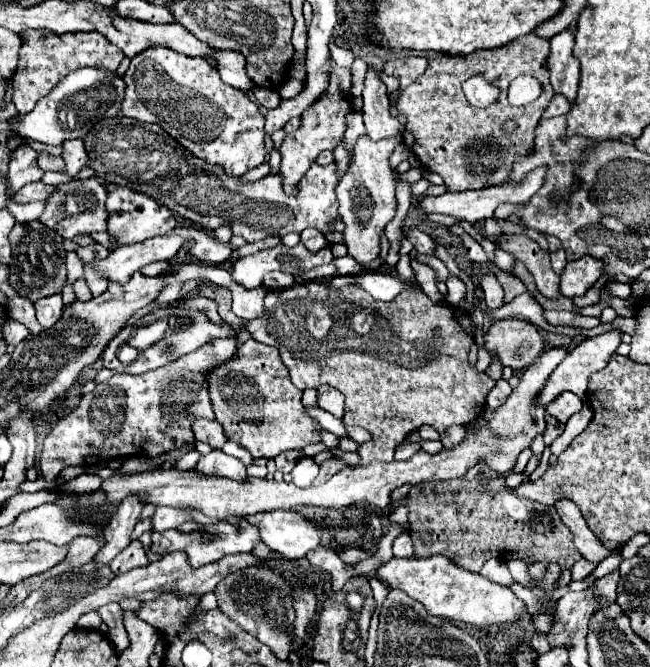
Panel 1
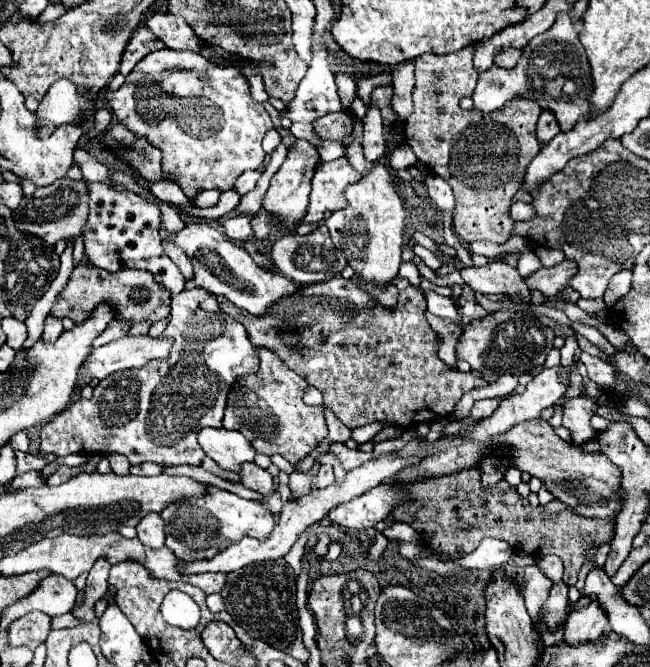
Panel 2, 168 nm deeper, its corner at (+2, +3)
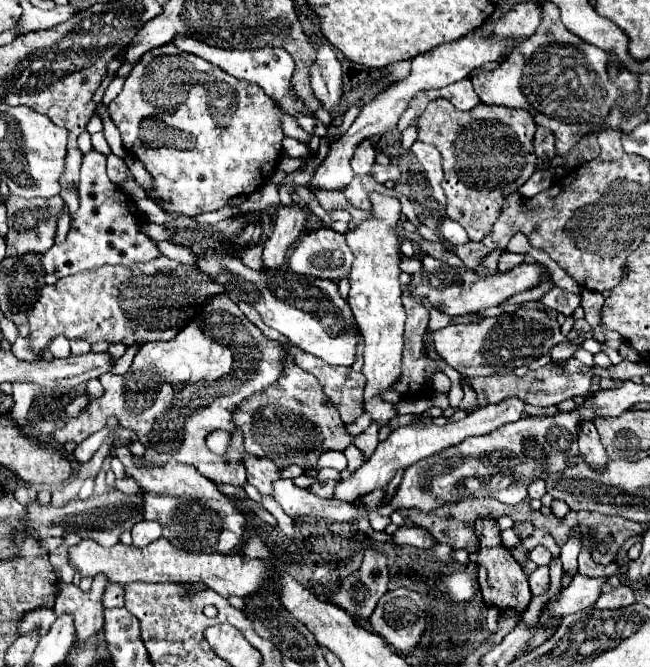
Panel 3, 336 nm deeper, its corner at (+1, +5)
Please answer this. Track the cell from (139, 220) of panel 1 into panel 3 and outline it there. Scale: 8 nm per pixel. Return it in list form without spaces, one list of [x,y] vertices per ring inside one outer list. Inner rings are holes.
[[[90,151],[84,155],[78,193],[80,209],[74,215],[72,229],[66,241],[62,245],[54,245],[42,255],[42,265],[46,273],[66,277],[102,265],[130,267],[140,261],[152,261],[162,255],[156,241],[140,231],[140,219],[134,203],[124,195],[124,191],[118,185],[110,183],[106,175],[106,155],[98,151]]]

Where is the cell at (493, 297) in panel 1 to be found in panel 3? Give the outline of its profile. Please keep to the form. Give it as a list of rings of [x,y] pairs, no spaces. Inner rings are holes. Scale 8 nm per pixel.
[[[418,141],[410,147],[410,151],[416,155],[416,159],[420,161],[420,165],[424,167],[426,179],[428,179],[428,183],[430,183],[432,189],[434,189],[434,199],[436,199],[442,207],[446,207],[446,195],[444,195],[444,191],[442,191],[442,187],[440,187],[440,181],[442,181],[442,175],[444,175],[444,171],[442,171],[442,161],[440,161],[440,153],[438,153],[432,145],[418,143]]]

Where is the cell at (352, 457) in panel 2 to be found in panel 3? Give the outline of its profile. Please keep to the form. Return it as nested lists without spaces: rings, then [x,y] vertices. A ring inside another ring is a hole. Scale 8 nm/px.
[[[284,361],[284,373],[280,381],[274,381],[264,393],[242,401],[232,415],[236,429],[244,437],[246,453],[268,457],[278,467],[296,463],[304,469],[314,467],[318,457],[326,451],[344,451],[352,443],[352,435],[346,433],[338,411],[324,395],[316,377],[302,371],[296,363]]]

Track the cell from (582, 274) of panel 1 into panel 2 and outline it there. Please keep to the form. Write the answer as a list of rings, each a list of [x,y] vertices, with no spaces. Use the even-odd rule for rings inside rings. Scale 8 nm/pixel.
[[[561,261],[559,265],[537,269],[529,277],[525,277],[525,283],[529,291],[541,291],[545,297],[553,297],[567,285],[567,281],[573,275],[575,275],[575,263]]]

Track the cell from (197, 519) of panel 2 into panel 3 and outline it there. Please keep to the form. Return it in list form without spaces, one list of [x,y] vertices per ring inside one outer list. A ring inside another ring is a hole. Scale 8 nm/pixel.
[[[126,445],[112,455],[120,457],[126,467],[126,477],[134,477],[146,493],[144,519],[158,521],[162,525],[162,537],[172,541],[172,545],[194,553],[232,553],[234,547],[240,545],[248,531],[246,515],[192,465],[182,465],[178,461],[168,461],[162,467],[134,465],[132,453]]]

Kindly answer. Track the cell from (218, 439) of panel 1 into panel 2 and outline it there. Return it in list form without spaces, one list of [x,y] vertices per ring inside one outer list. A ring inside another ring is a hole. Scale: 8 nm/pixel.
[[[203,427],[199,431],[199,445],[221,469],[233,473],[239,473],[243,463],[253,463],[257,455],[251,443],[239,431],[229,429]]]

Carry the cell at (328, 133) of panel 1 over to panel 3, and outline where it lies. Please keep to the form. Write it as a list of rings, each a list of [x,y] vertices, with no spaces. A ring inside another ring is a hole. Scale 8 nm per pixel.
[[[298,203],[274,207],[274,231],[264,245],[264,267],[278,269],[286,263],[286,251],[304,229],[304,209]]]

